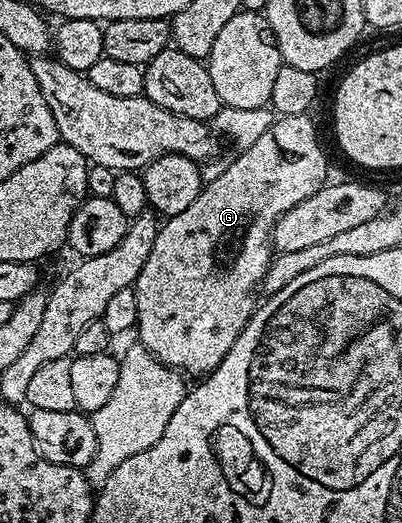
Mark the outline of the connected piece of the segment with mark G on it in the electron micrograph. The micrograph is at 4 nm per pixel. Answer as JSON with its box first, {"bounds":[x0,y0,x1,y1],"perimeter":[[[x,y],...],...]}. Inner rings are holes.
{"bounds":[132,113,328,379],"perimeter":[[[305,113],[288,115],[287,117],[279,116],[264,132],[264,135],[256,140],[256,143],[241,150],[237,154],[239,157],[234,162],[231,160],[227,164],[222,175],[217,176],[212,182],[203,184],[200,195],[196,195],[196,203],[192,203],[187,209],[180,211],[180,215],[165,218],[161,222],[156,235],[156,243],[152,243],[152,255],[148,255],[148,263],[144,263],[144,267],[134,281],[132,288],[136,295],[136,311],[138,312],[137,340],[163,365],[169,365],[171,369],[177,369],[191,378],[193,378],[192,376],[194,379],[201,378],[203,375],[211,373],[222,362],[224,355],[228,355],[228,351],[232,351],[232,343],[236,343],[240,331],[244,331],[244,327],[249,323],[256,308],[254,292],[259,292],[272,260],[272,238],[275,223],[289,209],[296,207],[304,199],[308,199],[308,195],[315,193],[328,181],[328,177],[326,177],[326,153],[322,150],[322,141],[318,138],[318,129],[309,121],[310,119]]]}

